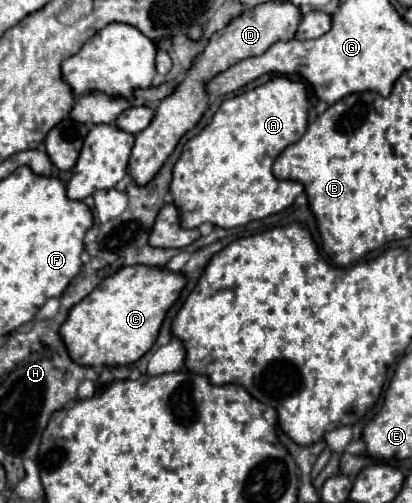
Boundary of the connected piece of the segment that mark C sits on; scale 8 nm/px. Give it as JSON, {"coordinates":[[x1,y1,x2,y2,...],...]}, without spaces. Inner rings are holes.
{"coordinates":[[146,264,120,268,76,304,64,328,60,328,64,344,68,344,68,352,72,352,72,360,84,366,134,364,154,346,166,312,178,300,184,286,186,276,168,268]]}

